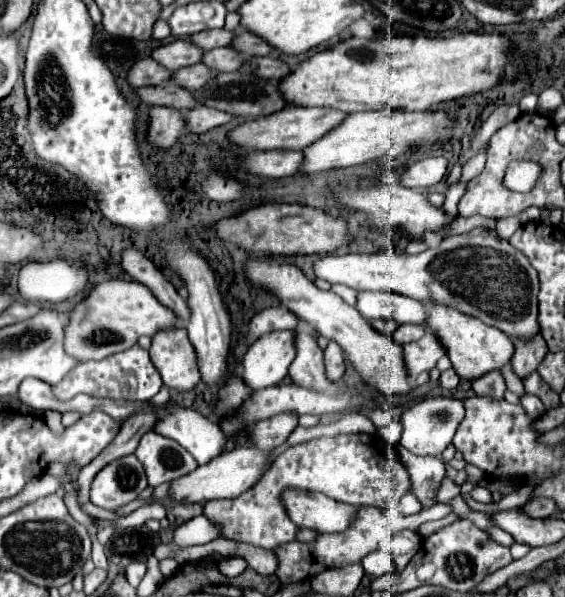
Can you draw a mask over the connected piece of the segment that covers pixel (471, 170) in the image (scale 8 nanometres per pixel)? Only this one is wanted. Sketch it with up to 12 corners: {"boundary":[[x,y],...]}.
{"boundary":[[486,147],[466,163],[460,183],[468,183],[484,169]]}

